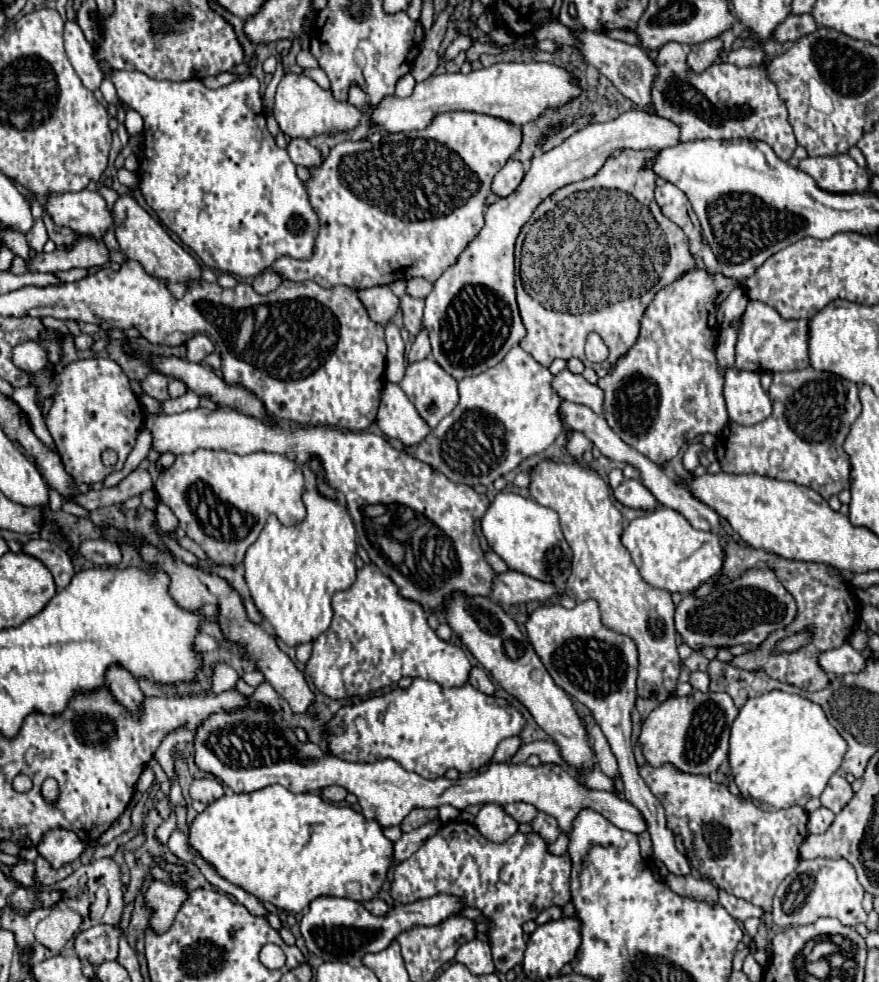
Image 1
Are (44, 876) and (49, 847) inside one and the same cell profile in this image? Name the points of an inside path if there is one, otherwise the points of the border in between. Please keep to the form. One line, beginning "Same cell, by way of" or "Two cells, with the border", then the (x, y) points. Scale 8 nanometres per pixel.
Two cells, with the border (40, 855), (55, 869), (60, 869), (68, 864), (75, 865)

